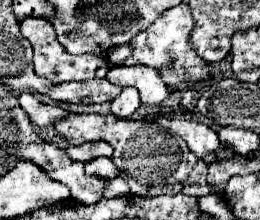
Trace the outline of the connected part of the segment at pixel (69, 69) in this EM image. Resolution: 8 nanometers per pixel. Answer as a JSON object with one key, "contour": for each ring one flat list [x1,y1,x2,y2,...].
{"contour":[[23,18,21,20,21,34,31,42,33,46,33,66,35,72,43,78,49,78,53,82,69,82,69,80,89,80,95,76,95,70,103,64,107,64,107,52,103,54,83,54,83,56,73,56,67,54,65,48,59,44,53,24,47,18]]}

